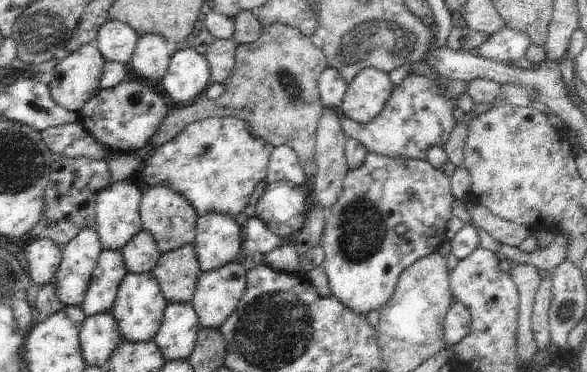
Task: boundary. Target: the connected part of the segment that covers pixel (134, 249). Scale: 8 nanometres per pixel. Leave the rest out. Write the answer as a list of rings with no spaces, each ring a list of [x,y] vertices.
[[[144,229],[137,232],[121,251],[126,270],[132,274],[152,272],[161,255],[154,236]]]

